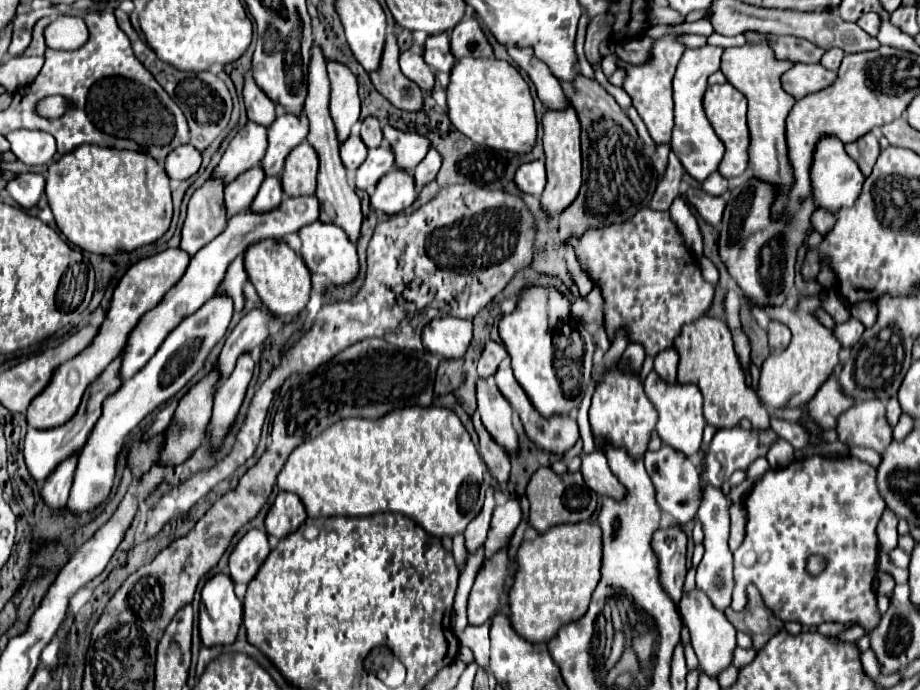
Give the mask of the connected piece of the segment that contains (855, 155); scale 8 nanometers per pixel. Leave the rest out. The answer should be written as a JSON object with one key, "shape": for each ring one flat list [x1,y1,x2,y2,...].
{"shape":[[868,132,862,138,858,138,856,142,846,144,846,152,850,154,852,160,856,160,862,174,870,176,872,168,874,168,874,162,876,162,876,158,880,154,880,144,878,144,876,136,872,132]]}

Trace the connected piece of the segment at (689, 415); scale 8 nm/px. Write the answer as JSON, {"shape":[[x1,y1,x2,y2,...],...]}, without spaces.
{"shape":[[652,370,648,378,644,380,644,390,650,402,654,404,658,412,658,424,656,432,662,438,662,442,678,452,682,452,688,458,698,456,702,446,702,430,706,426,706,420,702,416,702,394,694,384,666,384,658,378,658,374]]}

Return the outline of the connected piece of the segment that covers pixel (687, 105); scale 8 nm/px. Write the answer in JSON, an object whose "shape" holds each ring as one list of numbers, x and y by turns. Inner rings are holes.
{"shape":[[702,46,694,50,684,50,676,76,674,76,674,130,672,130,672,150,686,168,686,172,704,182,712,172,718,170,718,164,724,156,724,144,714,134,704,110,702,110,702,96,706,92,706,80,710,74,720,70,722,48,718,46]]}

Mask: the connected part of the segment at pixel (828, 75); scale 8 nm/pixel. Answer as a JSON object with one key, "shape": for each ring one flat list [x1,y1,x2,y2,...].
{"shape":[[794,64,782,74,782,88,798,100,830,86,834,80,836,72,824,68,822,64]]}

